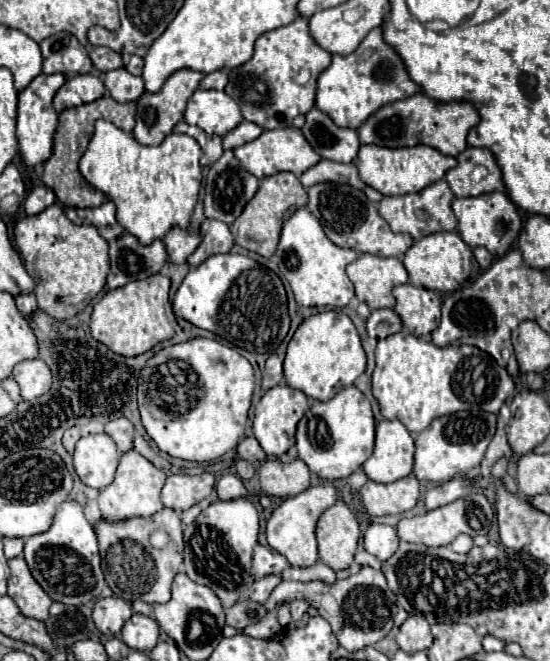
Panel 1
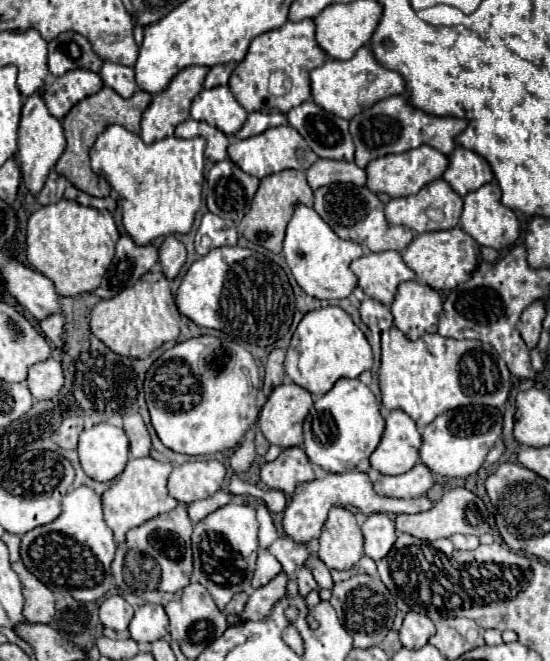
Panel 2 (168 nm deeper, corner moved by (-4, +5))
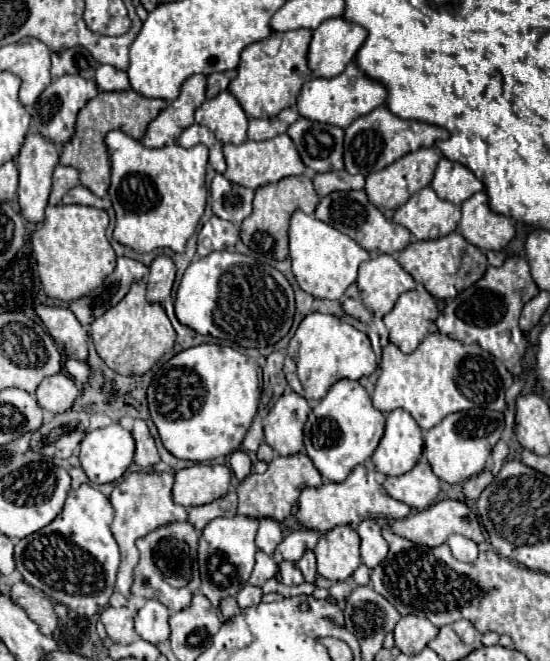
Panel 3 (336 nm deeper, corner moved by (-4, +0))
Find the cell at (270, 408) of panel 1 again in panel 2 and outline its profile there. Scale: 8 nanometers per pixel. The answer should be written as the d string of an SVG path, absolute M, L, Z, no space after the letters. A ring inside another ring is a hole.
M295 383L271 391L259 415L259 429L271 445L295 447L303 443L303 419L313 407L311 393Z

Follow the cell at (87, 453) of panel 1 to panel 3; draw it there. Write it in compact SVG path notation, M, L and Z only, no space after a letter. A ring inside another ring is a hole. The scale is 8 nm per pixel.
M117 422L91 430L81 442L81 466L93 484L113 482L131 466L135 440Z

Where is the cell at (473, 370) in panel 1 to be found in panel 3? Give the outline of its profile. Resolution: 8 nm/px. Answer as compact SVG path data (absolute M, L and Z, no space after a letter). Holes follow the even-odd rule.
M439 332L429 334L413 354L403 354L397 346L383 348L381 374L371 396L373 406L385 414L395 408L407 410L415 422L429 430L447 414L485 406L489 410L505 408L505 390L513 384L513 376L501 360L485 352L479 344L463 344Z

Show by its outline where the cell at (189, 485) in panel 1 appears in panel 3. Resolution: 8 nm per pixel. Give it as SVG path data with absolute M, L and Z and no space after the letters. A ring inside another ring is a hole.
M195 464L175 474L173 500L185 508L209 504L229 492L231 470L225 464Z

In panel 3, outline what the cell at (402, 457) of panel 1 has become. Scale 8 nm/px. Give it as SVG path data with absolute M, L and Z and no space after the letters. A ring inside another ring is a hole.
M401 408L391 410L385 422L385 434L373 454L375 468L387 476L409 472L423 452L421 428L413 416Z

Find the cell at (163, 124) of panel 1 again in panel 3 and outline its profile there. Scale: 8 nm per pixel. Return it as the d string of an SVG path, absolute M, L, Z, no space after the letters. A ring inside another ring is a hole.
M203 74L191 76L183 84L179 98L171 102L165 110L161 110L161 114L149 124L143 144L147 148L161 148L175 144L181 132L195 122L193 114L205 102L205 88L207 78Z

